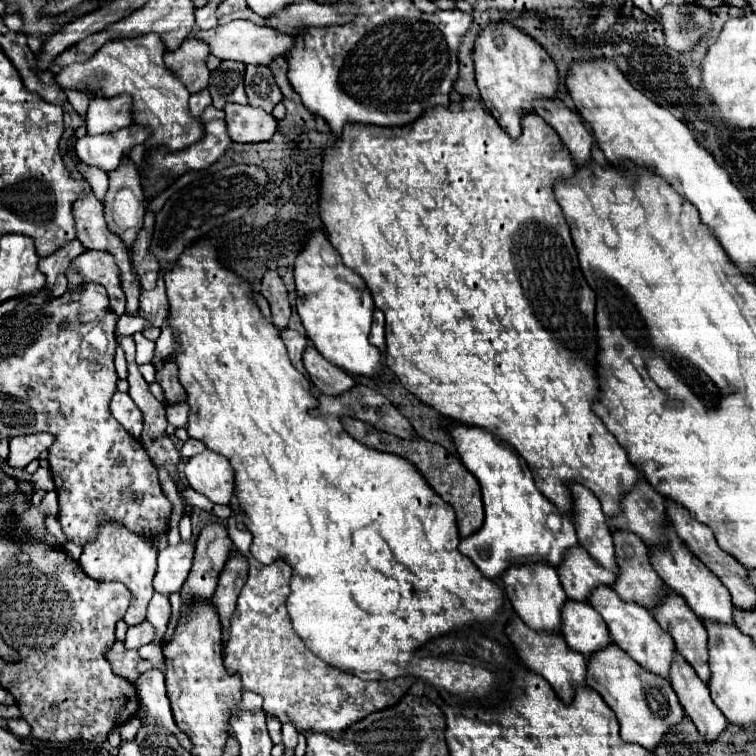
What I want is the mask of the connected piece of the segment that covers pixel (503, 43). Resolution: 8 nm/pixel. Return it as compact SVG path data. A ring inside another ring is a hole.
M486 25L474 41L474 73L480 97L498 125L510 135L520 135L520 119L532 111L532 101L554 99L558 85L558 71L550 55L514 25Z

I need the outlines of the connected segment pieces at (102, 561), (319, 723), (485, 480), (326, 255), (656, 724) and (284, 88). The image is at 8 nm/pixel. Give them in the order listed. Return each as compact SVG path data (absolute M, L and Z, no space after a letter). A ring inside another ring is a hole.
M108 521L100 527L96 541L84 545L80 567L92 579L120 581L130 589L132 599L124 617L128 625L140 625L146 619L146 607L154 595L152 579L156 573L156 547L150 541L146 541L144 537L138 537L136 533L130 533L124 525L116 521Z
M254 557L248 559L250 573L246 579L246 585L242 587L238 595L238 605L232 617L230 625L230 639L224 649L224 665L228 673L236 673L242 679L242 685L254 693L258 693L264 699L264 711L272 717L278 717L282 723L292 721L300 733L330 733L340 735L350 725L358 723L362 717L386 709L390 705L396 705L406 691L416 681L414 677L400 677L394 681L362 681L356 675L350 675L346 671L340 671L328 663L324 663L320 657L316 657L296 635L292 629L292 621L286 609L286 599L290 595L290 575L292 569L284 561L274 561L272 565L262 565Z
M448 423L446 425L452 433L452 441L456 451L464 463L464 467L478 479L482 487L482 501L484 501L484 523L482 527L472 533L470 537L460 541L460 553L470 557L472 563L482 571L484 577L494 579L500 573L518 561L532 561L532 563L550 563L558 565L562 561L562 553L578 543L576 529L570 517L558 513L554 505L536 489L532 473L522 457L518 457L506 443L502 443L492 433L462 425L462 423ZM548 515L560 515L562 527L552 531L546 523Z
M310 233L306 249L302 249L294 261L294 283L298 315L320 355L352 375L378 375L382 369L382 355L368 341L374 313L370 289L358 273L342 263L340 253L330 245L324 233Z
M614 643L602 653L594 653L588 659L590 669L586 671L586 685L602 695L620 721L620 735L624 741L640 743L646 749L656 749L664 733L682 721L684 709L670 685L668 679L658 677L642 669L628 653L618 649Z
M278 57L278 61L272 61L268 67L270 67L270 71L274 73L274 79L276 79L282 95L284 95L284 97L292 97L292 95L294 95L294 89L290 87L288 77L286 77L286 73L288 73L288 63L286 63L286 59L284 59L284 57Z

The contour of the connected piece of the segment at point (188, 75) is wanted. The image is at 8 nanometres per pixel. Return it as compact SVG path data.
M188 37L176 51L168 51L164 55L164 65L170 69L190 93L200 93L208 87L210 71L204 63L208 57L206 43Z

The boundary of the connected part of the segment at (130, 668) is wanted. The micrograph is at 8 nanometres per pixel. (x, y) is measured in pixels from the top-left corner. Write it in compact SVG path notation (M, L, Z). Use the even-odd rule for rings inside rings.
M116 641L108 651L106 651L106 659L112 665L112 671L124 679L128 679L130 683L134 683L138 679L138 671L136 671L136 663L142 661L138 651L134 649L126 649L122 641Z

